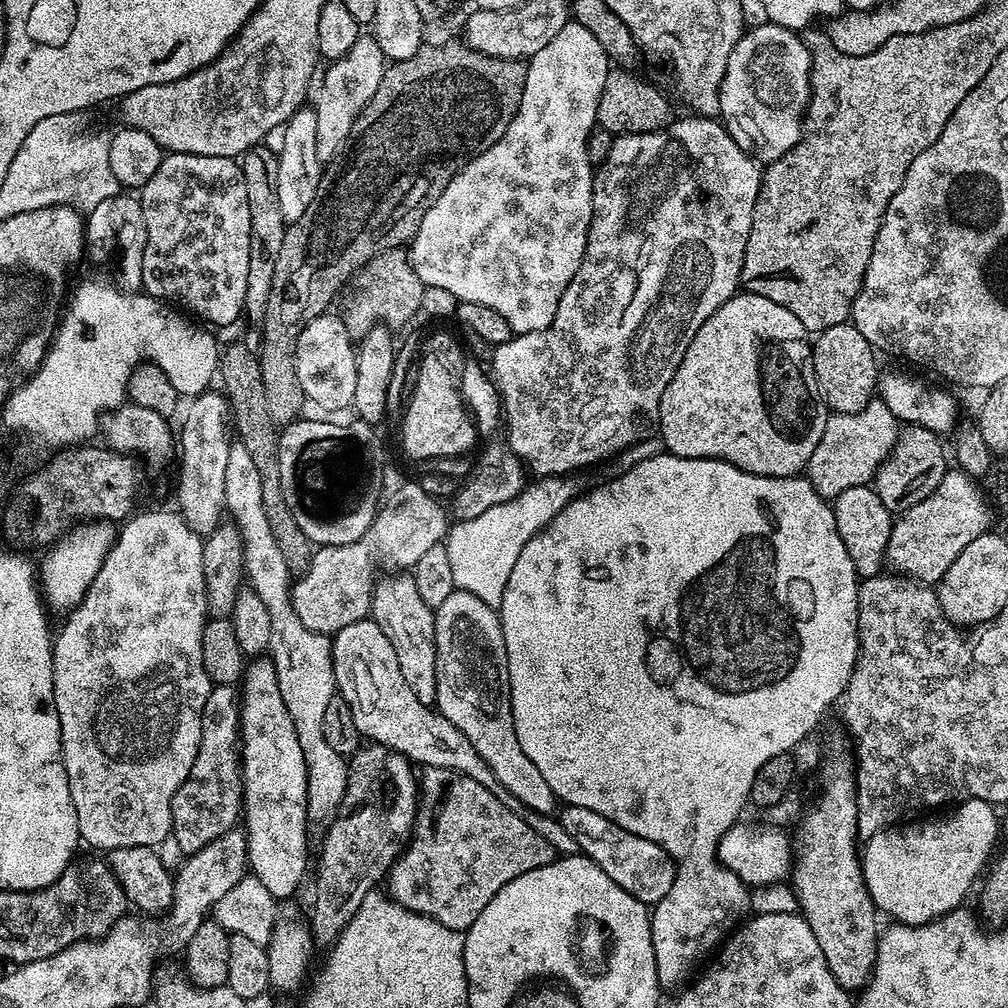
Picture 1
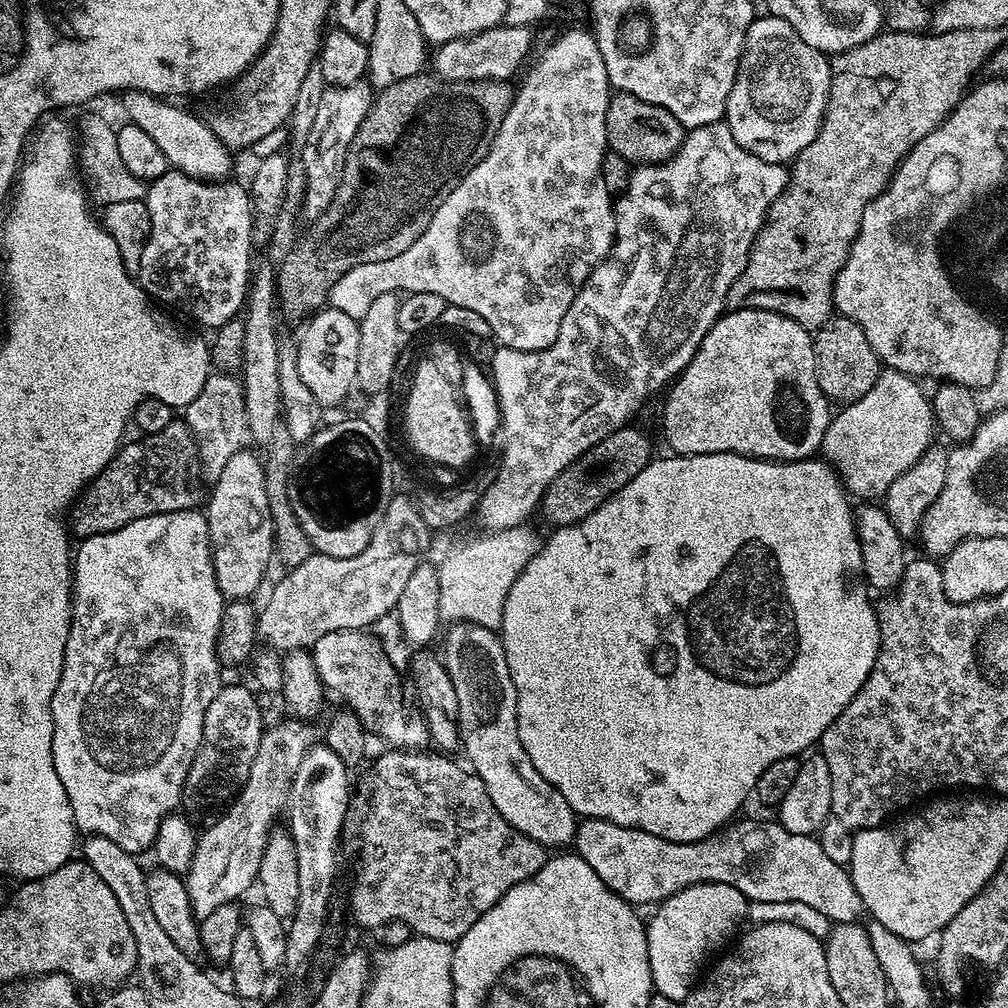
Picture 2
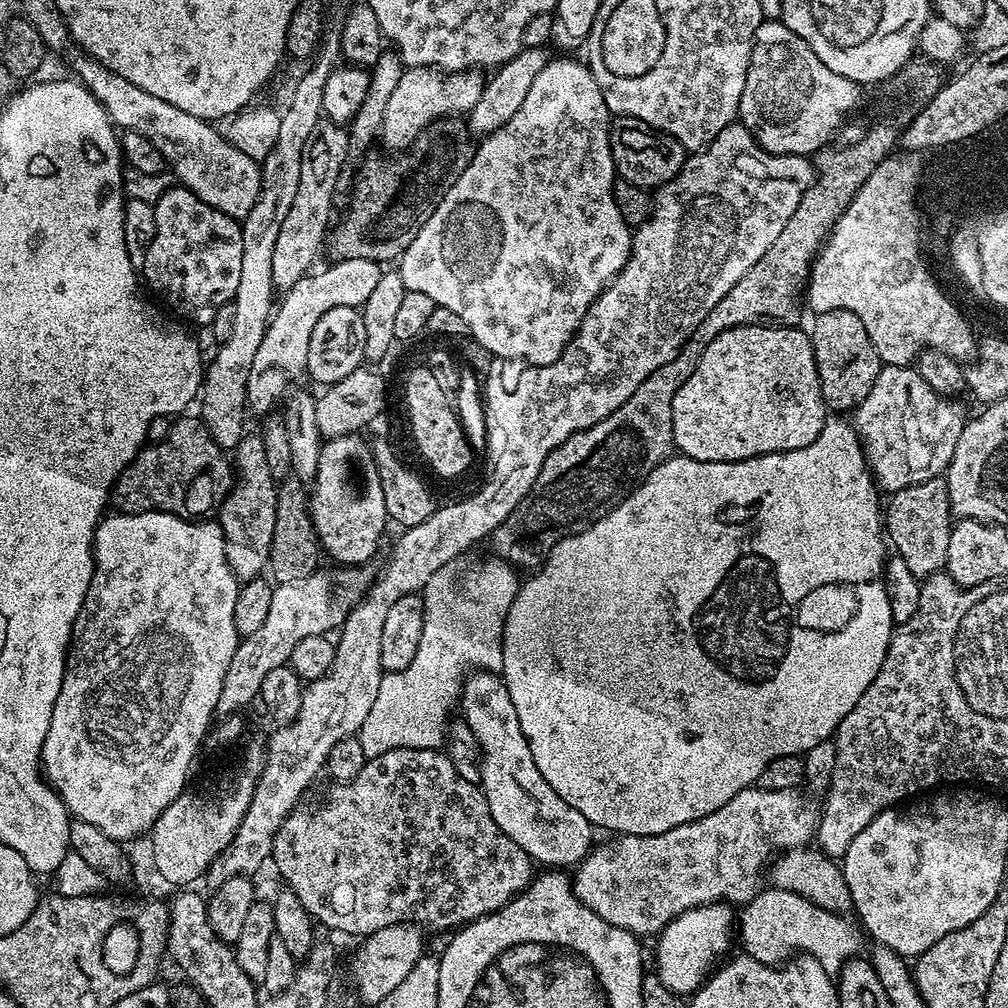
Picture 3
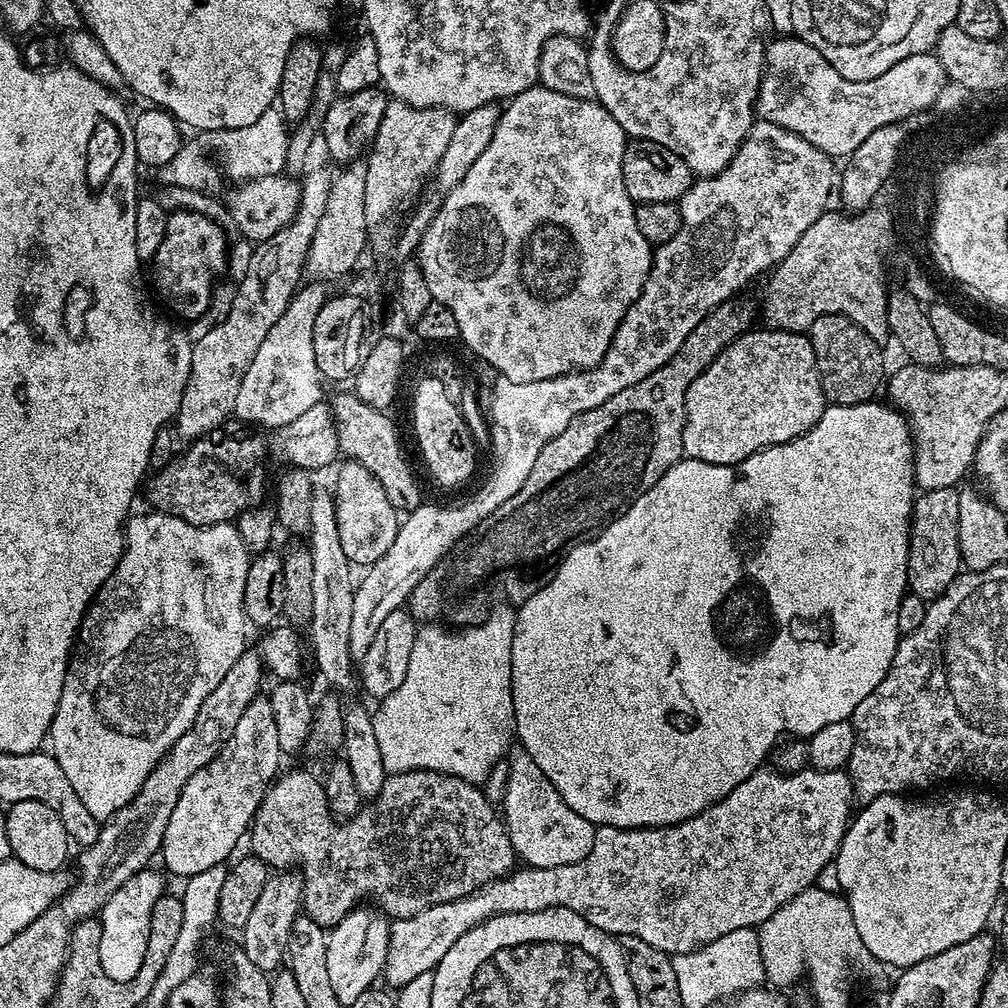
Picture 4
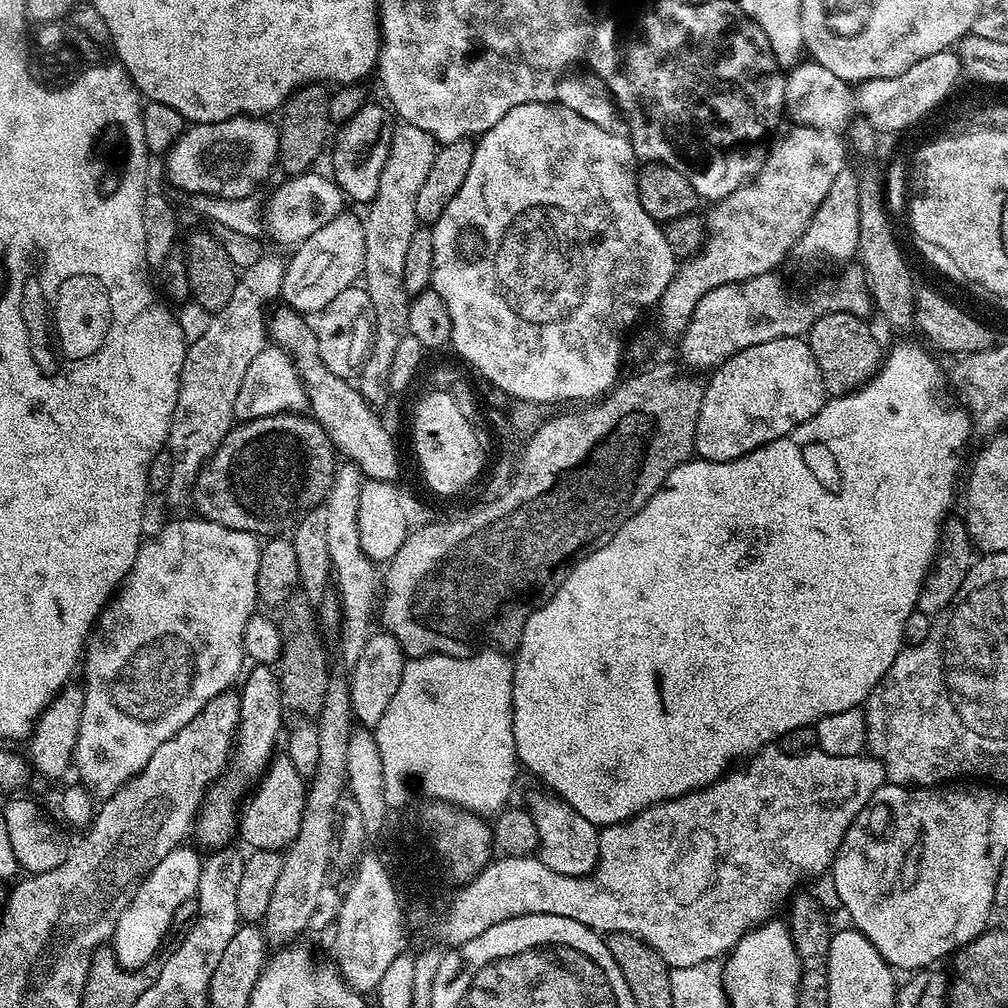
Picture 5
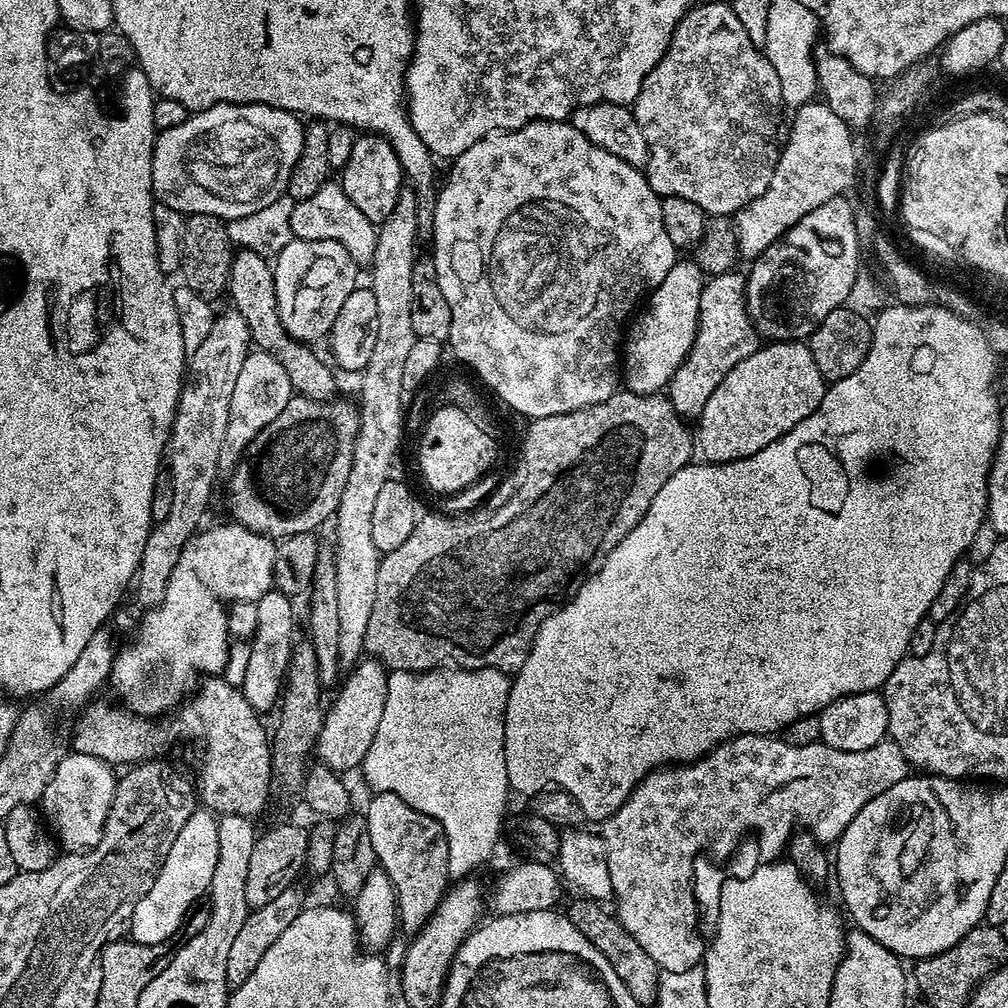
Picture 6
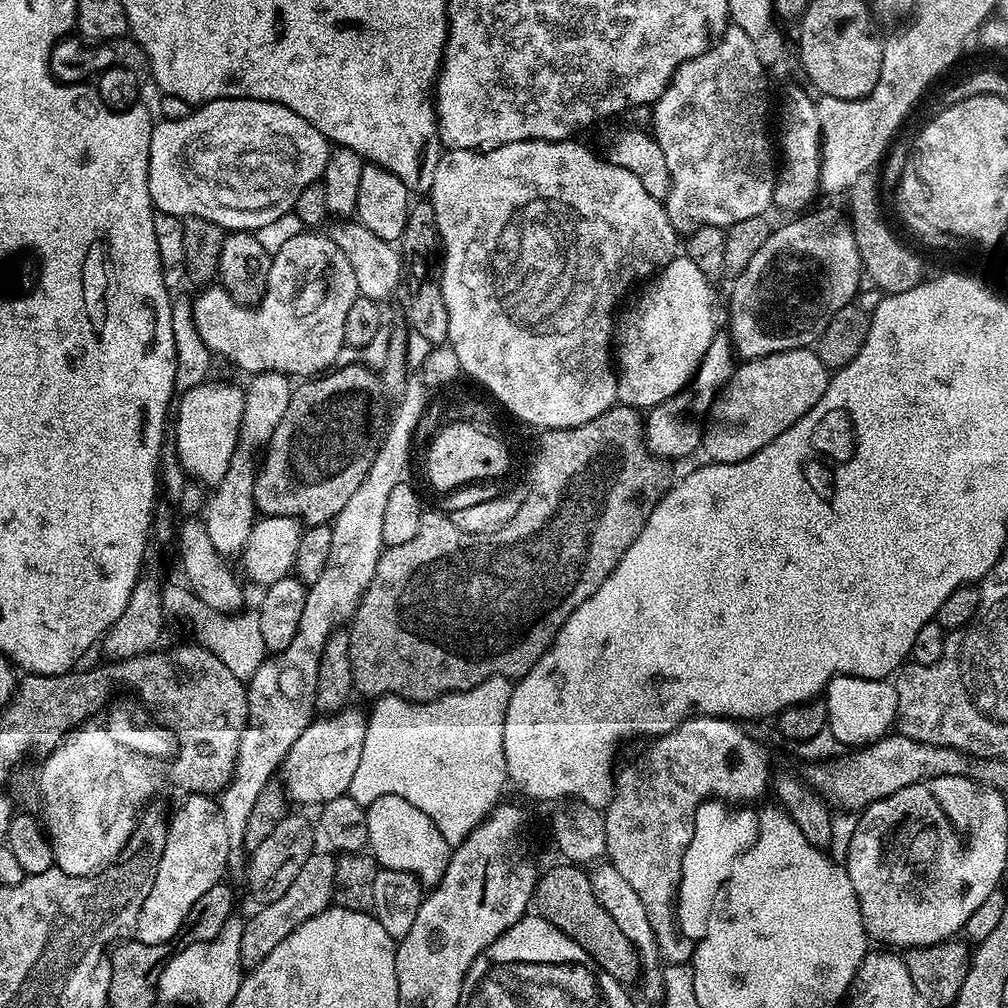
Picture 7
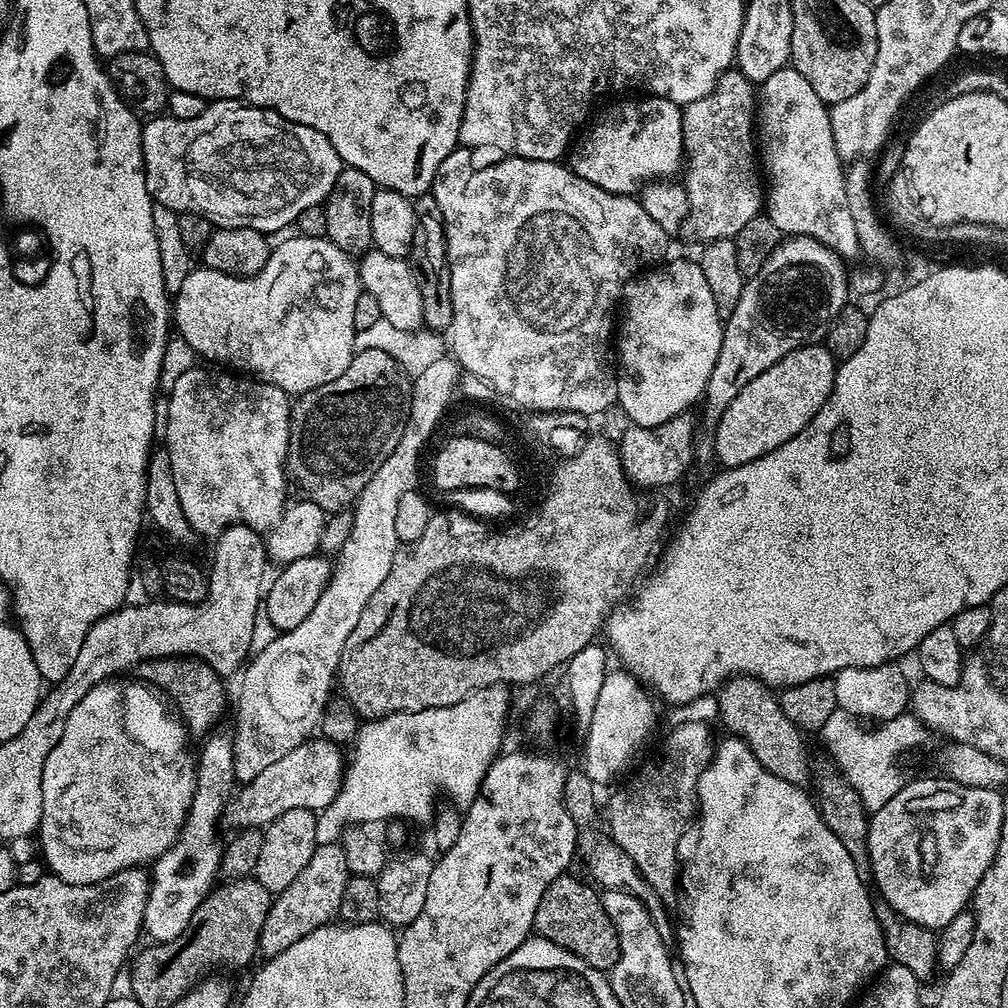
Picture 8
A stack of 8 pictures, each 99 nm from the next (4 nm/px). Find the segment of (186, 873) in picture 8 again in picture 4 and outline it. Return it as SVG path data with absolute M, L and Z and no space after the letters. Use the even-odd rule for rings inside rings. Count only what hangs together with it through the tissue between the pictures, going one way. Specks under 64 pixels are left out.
M147 868L128 878L107 900L100 916L99 962L103 973L114 982L132 981L141 969L149 945L150 922L157 900L165 892L161 874Z

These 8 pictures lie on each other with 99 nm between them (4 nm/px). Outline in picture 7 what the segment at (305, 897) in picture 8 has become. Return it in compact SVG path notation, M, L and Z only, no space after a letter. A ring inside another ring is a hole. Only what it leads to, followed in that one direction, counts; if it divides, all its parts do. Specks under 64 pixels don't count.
M313 850L310 858L306 858L302 870L298 870L294 882L290 882L290 887L286 894L282 894L282 898L274 898L274 902L259 905L255 909L257 912L244 920L240 947L241 969L251 970L258 967L266 958L266 954L270 954L270 950L274 950L274 946L282 942L282 938L290 938L290 934L294 934L294 930L298 930L302 922L322 914L333 903L332 891L337 857L331 851L320 851Z

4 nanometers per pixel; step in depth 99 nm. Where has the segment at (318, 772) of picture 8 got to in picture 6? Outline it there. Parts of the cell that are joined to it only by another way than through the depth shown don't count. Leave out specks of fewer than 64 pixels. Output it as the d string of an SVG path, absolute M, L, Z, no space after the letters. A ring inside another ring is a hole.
M364 658L355 668L343 677L339 685L340 693L331 697L324 713L324 725L316 738L314 756L319 763L332 769L337 774L345 774L351 768L359 769L364 763L366 754L370 750L370 742L374 742L374 734L378 734L378 722L382 722L382 709L386 706L386 690L388 689L389 669L385 668L376 658Z

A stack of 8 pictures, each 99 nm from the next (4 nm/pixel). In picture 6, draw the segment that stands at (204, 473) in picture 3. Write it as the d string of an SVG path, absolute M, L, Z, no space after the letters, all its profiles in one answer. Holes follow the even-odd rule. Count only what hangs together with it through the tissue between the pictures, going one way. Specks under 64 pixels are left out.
M293 395L290 402L286 402L286 410L282 410L282 414L278 414L278 418L274 418L274 422L270 422L270 426L266 426L257 434L250 442L250 446L240 457L240 461L236 463L236 467L231 469L228 480L228 512L233 521L241 524L243 528L249 528L252 532L260 532L263 536L271 536L273 538L283 538L285 536L293 536L299 532L316 532L324 523L331 521L336 515L336 507L342 498L342 489L346 486L346 478L350 478L350 466L354 458L354 446L356 439L360 433L360 409L355 403L352 404L348 400L340 400L341 398L333 398L331 400L311 400L305 396Z

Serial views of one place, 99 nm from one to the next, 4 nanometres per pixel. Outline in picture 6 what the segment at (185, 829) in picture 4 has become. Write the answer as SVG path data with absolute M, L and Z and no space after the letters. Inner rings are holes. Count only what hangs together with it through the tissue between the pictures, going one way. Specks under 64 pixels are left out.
M275 590L262 594L260 600L255 601L258 606L258 626L248 644L250 662L246 662L246 678L239 684L246 702L258 714L265 714L277 707L282 694L284 676L288 672L288 662L292 653L294 635L292 636L292 604L289 597Z

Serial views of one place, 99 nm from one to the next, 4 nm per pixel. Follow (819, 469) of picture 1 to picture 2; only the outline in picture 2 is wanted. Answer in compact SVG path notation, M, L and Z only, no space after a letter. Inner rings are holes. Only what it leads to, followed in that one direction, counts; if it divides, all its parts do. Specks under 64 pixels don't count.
M881 371L874 386L858 402L843 405L837 411L840 413L829 419L820 452L853 497L861 496L864 502L879 501L894 480L902 478L924 451L933 447L932 435L937 435L938 425L932 414L932 401L916 384L919 383L904 372Z

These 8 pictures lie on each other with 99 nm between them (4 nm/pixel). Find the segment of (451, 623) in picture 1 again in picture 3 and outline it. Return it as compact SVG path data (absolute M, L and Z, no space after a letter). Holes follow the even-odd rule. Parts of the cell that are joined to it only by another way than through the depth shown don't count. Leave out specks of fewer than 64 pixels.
M473 671L464 681L458 708L464 711L462 718L478 740L482 770L479 787L502 834L518 842L537 865L544 864L540 866L552 870L568 870L579 865L594 847L594 826L570 802L562 802L554 794L554 786L542 778L542 770L538 770L534 754L530 754L526 734L522 734L518 710L510 702L507 684L495 672Z

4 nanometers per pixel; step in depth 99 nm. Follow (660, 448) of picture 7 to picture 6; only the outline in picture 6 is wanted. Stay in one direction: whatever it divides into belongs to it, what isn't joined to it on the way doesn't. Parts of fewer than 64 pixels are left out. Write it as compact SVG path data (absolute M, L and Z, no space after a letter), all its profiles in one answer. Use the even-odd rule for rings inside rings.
M733 270L705 279L702 298L698 298L694 340L682 366L674 370L666 389L668 401L679 416L699 418L710 394L718 390L718 382L722 382L722 378L730 374L738 362L742 362L742 358L750 358L750 354L762 347L762 337L748 316L748 309L744 307L745 277L738 273Z

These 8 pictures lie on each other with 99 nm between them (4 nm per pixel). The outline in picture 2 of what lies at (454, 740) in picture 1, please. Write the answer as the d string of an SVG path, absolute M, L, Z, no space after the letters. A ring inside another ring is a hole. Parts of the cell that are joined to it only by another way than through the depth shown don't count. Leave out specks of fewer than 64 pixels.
M355 628L354 630L334 630L330 634L322 634L311 646L314 670L318 670L318 678L324 683L329 693L337 692L345 700L347 707L355 712L369 733L375 734L384 741L385 745L396 750L424 750L429 747L428 728L417 713L408 709L404 701L404 688L400 685L400 676L394 665L388 661L386 653L380 649L380 644L374 637L368 636L367 631Z

